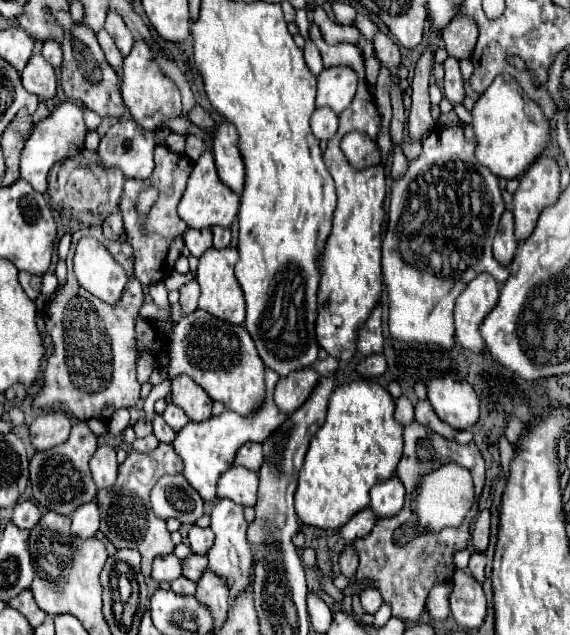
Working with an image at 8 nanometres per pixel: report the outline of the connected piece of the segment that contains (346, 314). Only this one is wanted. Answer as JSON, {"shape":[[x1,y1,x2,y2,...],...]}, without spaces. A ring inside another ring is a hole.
{"shape":[[311,21,309,27,311,41,317,45,325,67,351,67,359,75,359,85,355,99,351,105,339,115,339,129,329,139,327,151,323,153,325,165,335,179,337,187,337,209,333,215,331,233,325,241,323,253,317,257,317,267,321,273,319,291,317,291,317,323,315,323,315,339,319,347,323,347,337,361,351,361,355,357,355,331,369,317,371,309,377,305,383,289,381,277,381,223,385,217,385,169,383,165,371,165,365,169,355,169,345,153,341,151,341,139,351,131,367,133,373,141,377,141,381,129,381,117,377,113,377,103,367,87,363,53,355,43,337,43,327,45,317,23]]}

